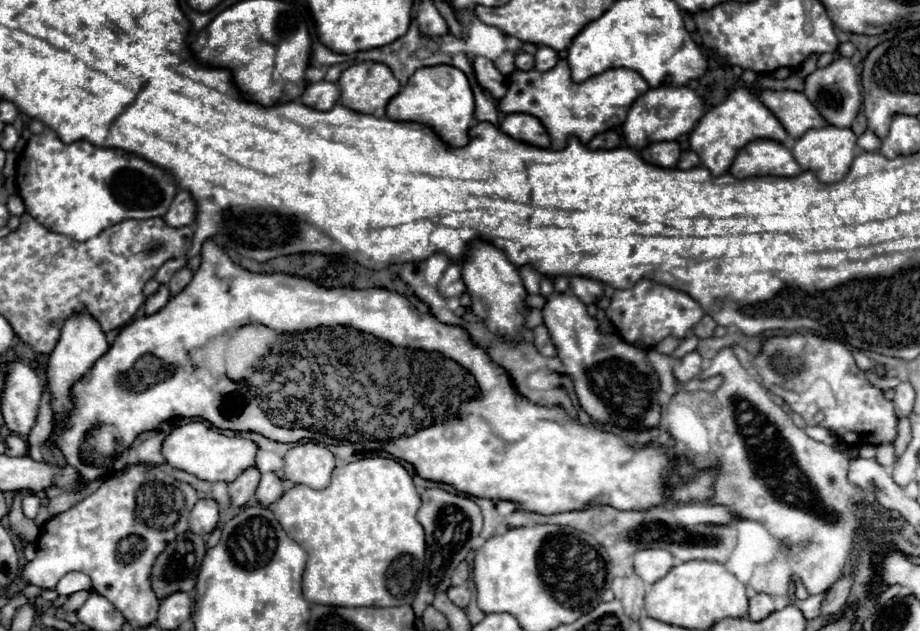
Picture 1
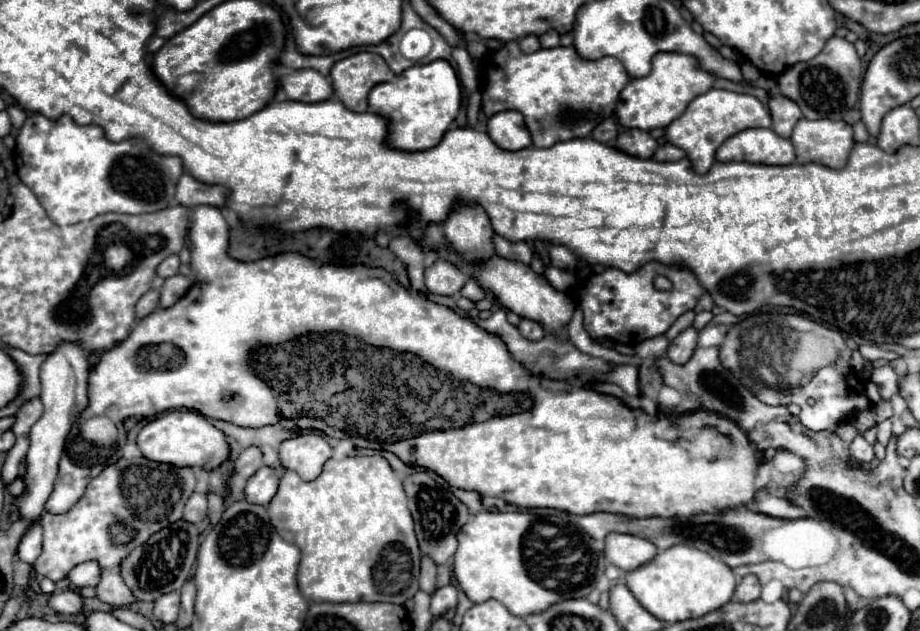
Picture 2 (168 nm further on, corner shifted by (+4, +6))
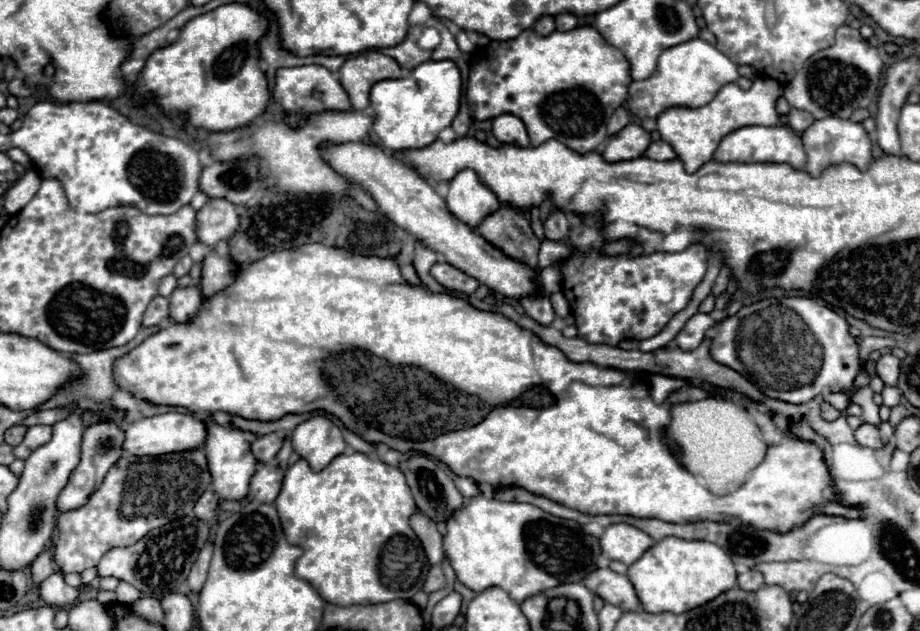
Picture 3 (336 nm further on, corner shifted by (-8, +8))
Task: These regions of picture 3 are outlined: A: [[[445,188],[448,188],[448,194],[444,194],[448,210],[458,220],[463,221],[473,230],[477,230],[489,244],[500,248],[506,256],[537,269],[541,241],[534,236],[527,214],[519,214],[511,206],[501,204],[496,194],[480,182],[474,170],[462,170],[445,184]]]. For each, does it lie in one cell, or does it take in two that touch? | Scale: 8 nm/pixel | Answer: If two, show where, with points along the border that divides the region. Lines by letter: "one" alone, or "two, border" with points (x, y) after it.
A: two, border (501, 204), (477, 226), (477, 229)

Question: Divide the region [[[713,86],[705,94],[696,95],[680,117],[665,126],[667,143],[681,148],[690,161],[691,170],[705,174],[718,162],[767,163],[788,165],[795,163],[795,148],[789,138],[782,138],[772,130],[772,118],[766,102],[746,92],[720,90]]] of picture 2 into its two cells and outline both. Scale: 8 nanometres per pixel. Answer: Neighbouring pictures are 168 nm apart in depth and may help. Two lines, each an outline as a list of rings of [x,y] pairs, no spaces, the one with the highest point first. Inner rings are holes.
[[[719,85],[713,86],[705,94],[696,95],[688,109],[680,117],[673,119],[665,126],[665,140],[667,143],[681,148],[690,161],[691,170],[696,174],[705,174],[714,164],[716,150],[723,142],[747,128],[768,128],[772,125],[772,118],[766,102],[760,102],[756,96],[746,92],[732,92],[720,90]]]
[[[772,127],[747,128],[726,139],[716,150],[715,161],[767,163],[788,165],[795,163],[795,148],[789,138],[782,138]]]

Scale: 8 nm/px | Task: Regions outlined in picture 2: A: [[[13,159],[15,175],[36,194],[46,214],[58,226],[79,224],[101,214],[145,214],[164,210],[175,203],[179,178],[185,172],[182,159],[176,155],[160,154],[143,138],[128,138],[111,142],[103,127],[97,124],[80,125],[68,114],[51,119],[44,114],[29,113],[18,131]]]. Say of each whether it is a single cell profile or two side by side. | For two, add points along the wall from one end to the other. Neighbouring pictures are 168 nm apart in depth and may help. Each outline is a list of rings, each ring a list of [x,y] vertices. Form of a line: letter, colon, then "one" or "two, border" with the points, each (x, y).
A: one

